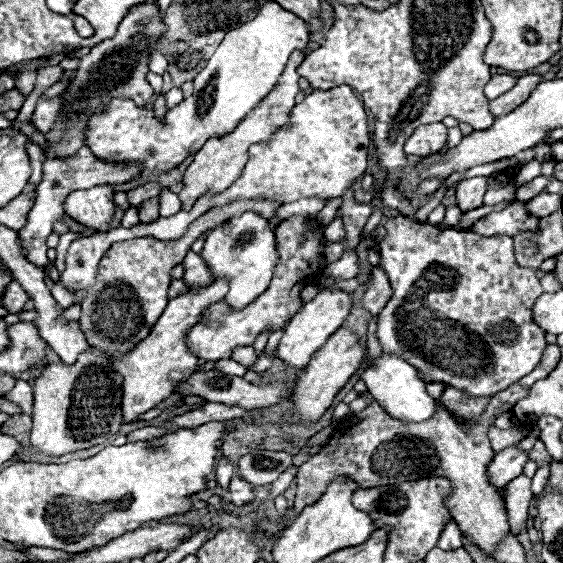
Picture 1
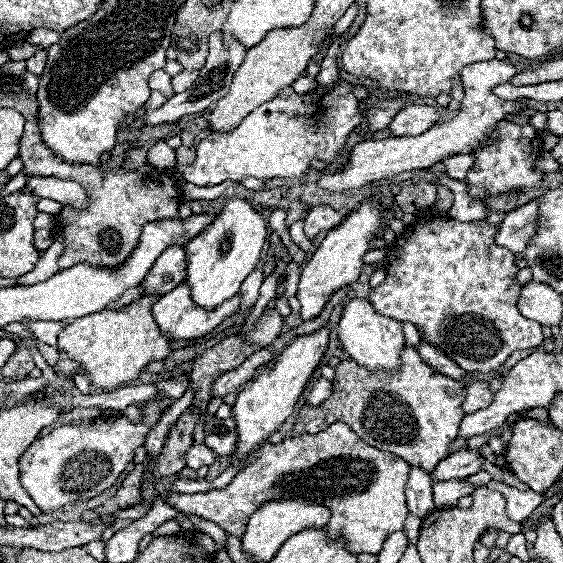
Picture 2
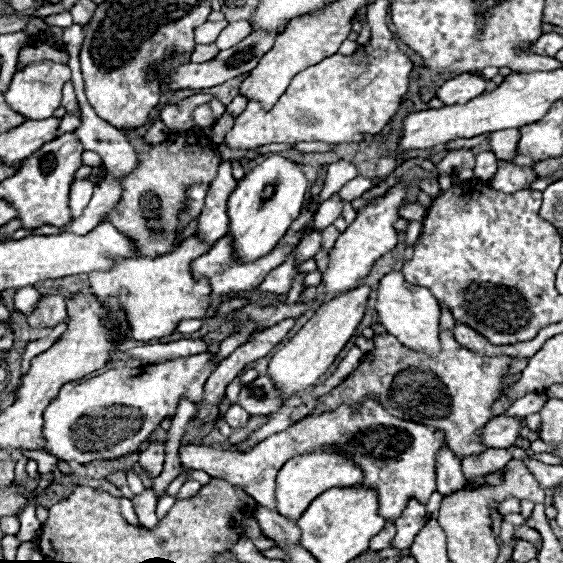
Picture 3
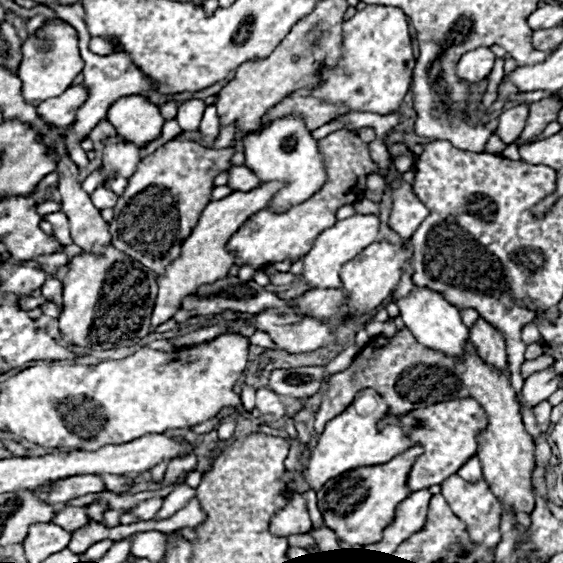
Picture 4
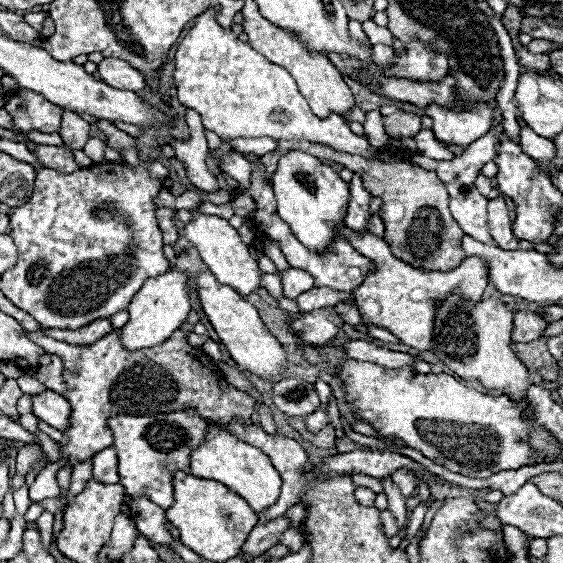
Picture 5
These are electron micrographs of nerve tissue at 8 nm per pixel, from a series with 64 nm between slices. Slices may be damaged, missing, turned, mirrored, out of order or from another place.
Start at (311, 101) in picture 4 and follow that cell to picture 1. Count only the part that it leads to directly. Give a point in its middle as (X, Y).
(124, 304)

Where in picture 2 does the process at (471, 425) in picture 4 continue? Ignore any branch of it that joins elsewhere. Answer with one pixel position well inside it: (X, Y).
(366, 488)

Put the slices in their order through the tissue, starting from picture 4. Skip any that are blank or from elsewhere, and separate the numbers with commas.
4, 1, 5, 3, 2

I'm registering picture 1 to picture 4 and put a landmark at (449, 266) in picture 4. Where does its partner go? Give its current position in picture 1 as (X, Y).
(417, 343)

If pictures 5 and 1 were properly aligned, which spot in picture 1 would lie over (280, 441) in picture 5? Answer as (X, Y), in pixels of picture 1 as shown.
(272, 508)

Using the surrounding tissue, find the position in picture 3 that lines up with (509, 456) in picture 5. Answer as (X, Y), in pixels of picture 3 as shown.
(50, 441)

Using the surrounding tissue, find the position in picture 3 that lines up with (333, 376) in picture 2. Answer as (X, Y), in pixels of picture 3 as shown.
(365, 341)

